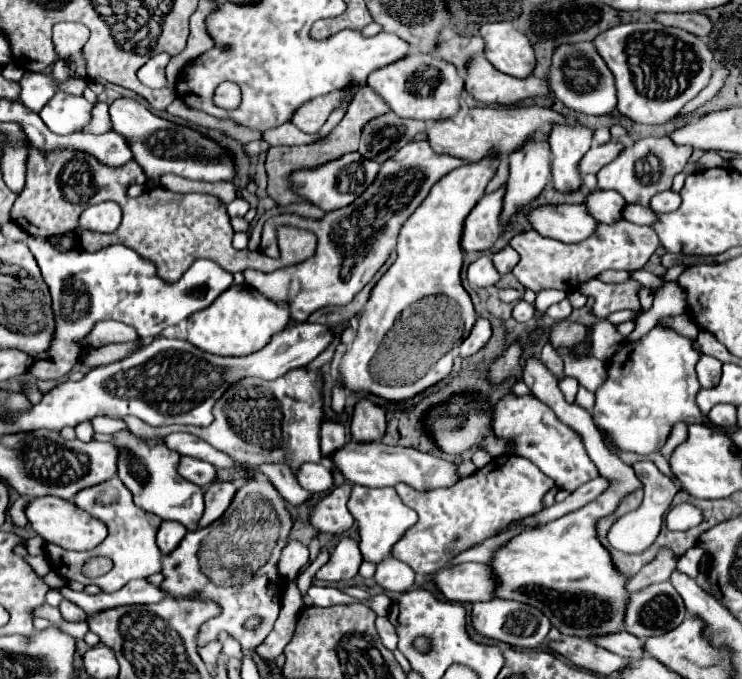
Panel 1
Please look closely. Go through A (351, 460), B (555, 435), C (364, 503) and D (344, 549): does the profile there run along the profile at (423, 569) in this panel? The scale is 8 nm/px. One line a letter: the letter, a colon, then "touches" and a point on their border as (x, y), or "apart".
A: touches (426, 489)
B: touches (536, 465)
C: touches (411, 526)
D: apart

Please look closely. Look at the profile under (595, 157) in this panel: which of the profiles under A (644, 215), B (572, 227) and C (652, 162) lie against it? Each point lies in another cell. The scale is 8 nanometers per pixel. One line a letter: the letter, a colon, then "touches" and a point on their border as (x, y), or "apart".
A: apart
B: apart
C: touches (611, 160)

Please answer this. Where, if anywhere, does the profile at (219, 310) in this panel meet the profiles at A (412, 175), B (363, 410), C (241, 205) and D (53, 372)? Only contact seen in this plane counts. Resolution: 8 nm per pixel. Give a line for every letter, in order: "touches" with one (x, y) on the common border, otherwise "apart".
A: touches (272, 299)
B: apart
C: apart
D: touches (210, 303)

